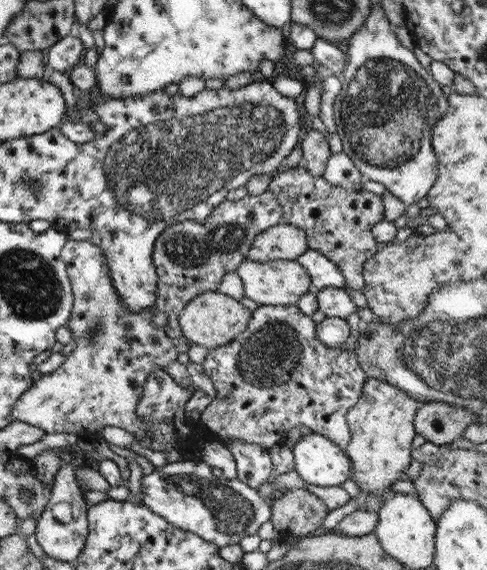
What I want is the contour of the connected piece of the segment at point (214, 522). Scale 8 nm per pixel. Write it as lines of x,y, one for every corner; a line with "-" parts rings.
184,459
155,468
142,477
141,495
135,502
147,507
174,527
190,531
217,547
233,545
249,534
255,535
270,519
270,505
237,479
214,477
202,461

